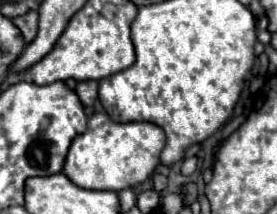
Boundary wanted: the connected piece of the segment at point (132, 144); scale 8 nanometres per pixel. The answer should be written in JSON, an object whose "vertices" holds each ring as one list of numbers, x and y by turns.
{"vertices":[[95,113,89,129,77,135,69,147,63,173,83,189,121,191,143,183,159,163,165,133,153,123,115,123,107,113]]}

